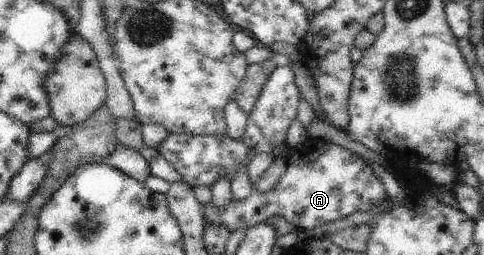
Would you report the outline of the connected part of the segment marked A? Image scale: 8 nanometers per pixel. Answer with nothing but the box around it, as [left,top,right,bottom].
[203,138,387,232]

